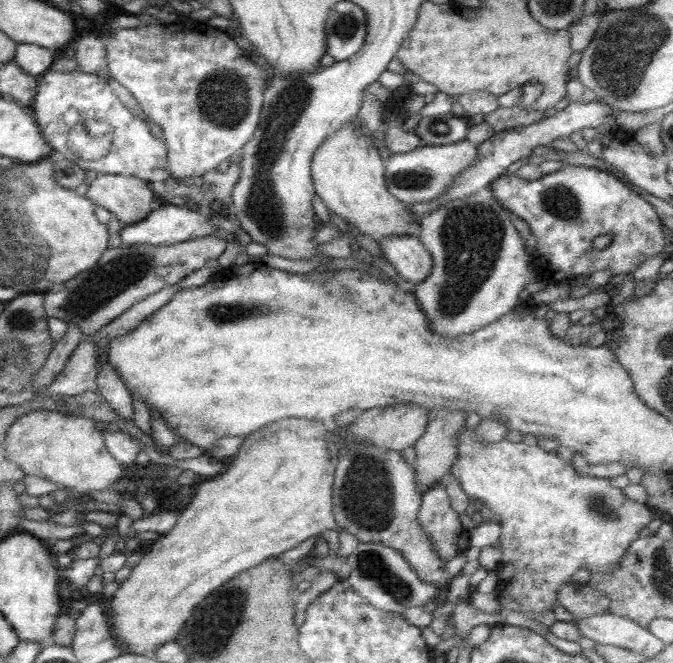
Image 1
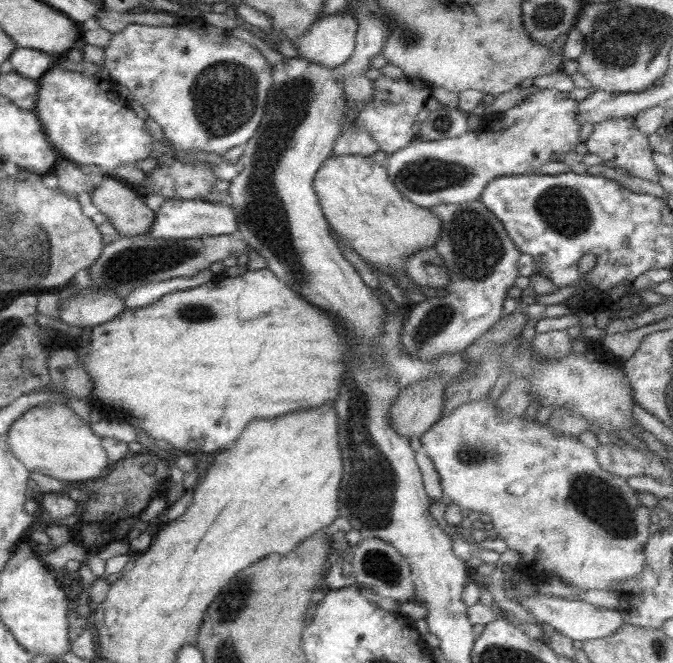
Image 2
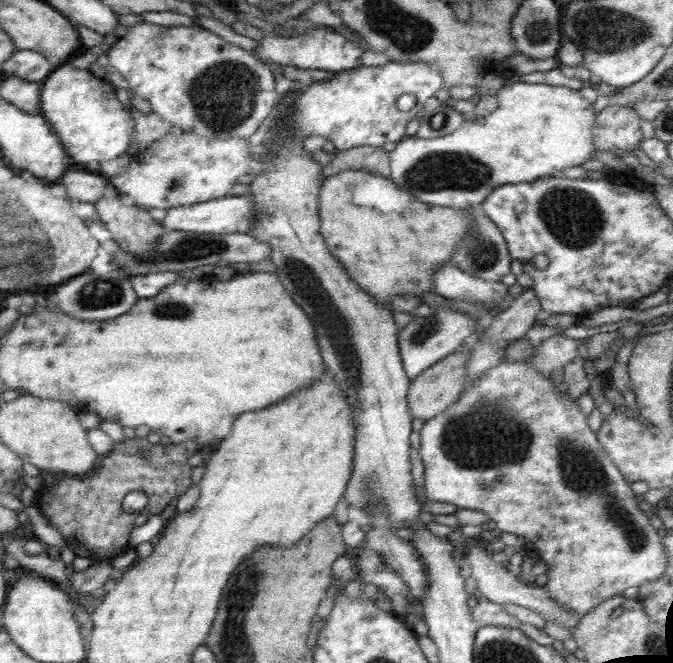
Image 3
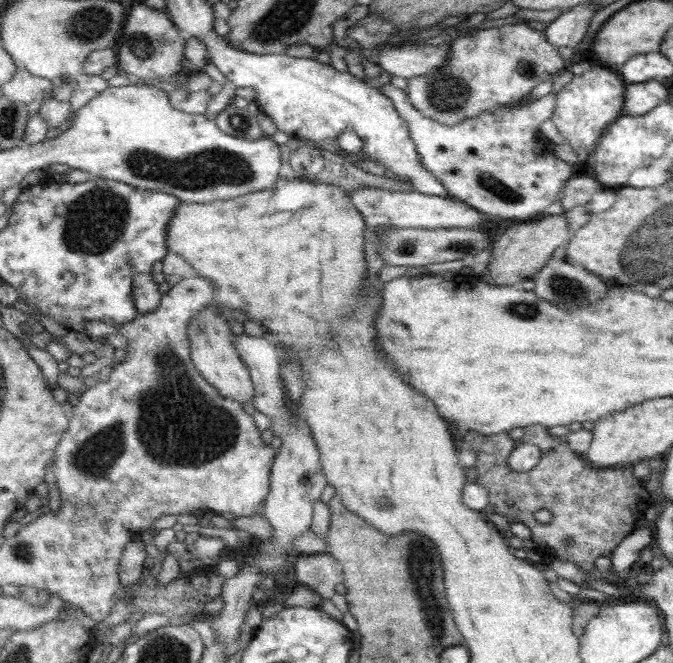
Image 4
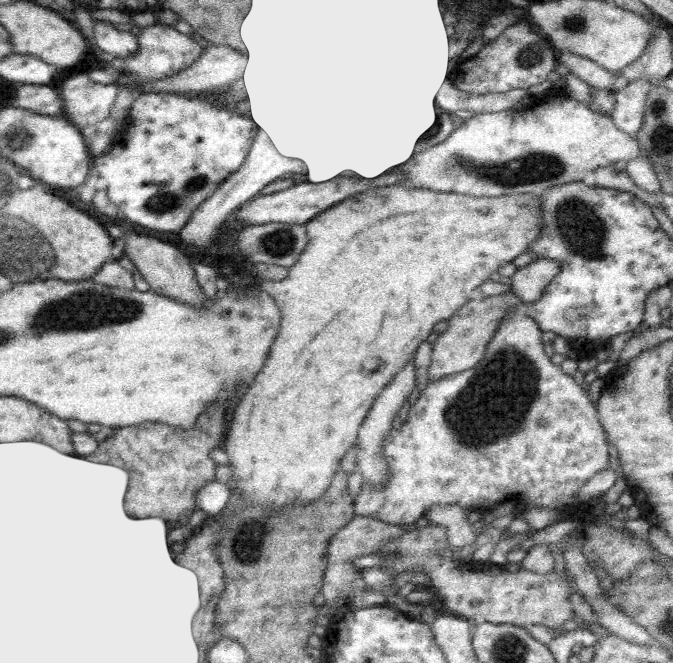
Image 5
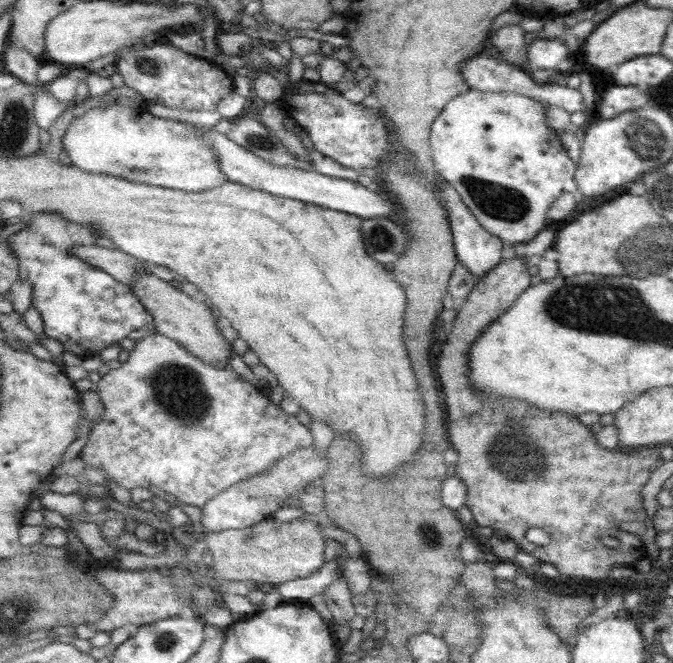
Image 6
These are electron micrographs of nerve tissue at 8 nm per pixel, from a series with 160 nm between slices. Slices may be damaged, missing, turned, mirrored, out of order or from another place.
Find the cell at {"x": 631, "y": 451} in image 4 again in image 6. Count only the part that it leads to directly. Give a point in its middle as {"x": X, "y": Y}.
{"x": 661, "y": 416}

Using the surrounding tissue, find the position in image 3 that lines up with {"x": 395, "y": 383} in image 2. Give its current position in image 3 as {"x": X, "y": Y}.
{"x": 395, "y": 383}

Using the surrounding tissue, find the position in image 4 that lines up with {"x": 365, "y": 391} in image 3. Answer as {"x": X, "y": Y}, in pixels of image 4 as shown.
{"x": 307, "y": 391}

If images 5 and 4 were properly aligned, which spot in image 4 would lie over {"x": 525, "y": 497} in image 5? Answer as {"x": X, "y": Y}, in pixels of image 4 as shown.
{"x": 147, "y": 497}

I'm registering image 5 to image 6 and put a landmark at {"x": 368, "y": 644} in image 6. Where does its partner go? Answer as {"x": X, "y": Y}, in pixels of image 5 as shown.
{"x": 304, "y": 644}

